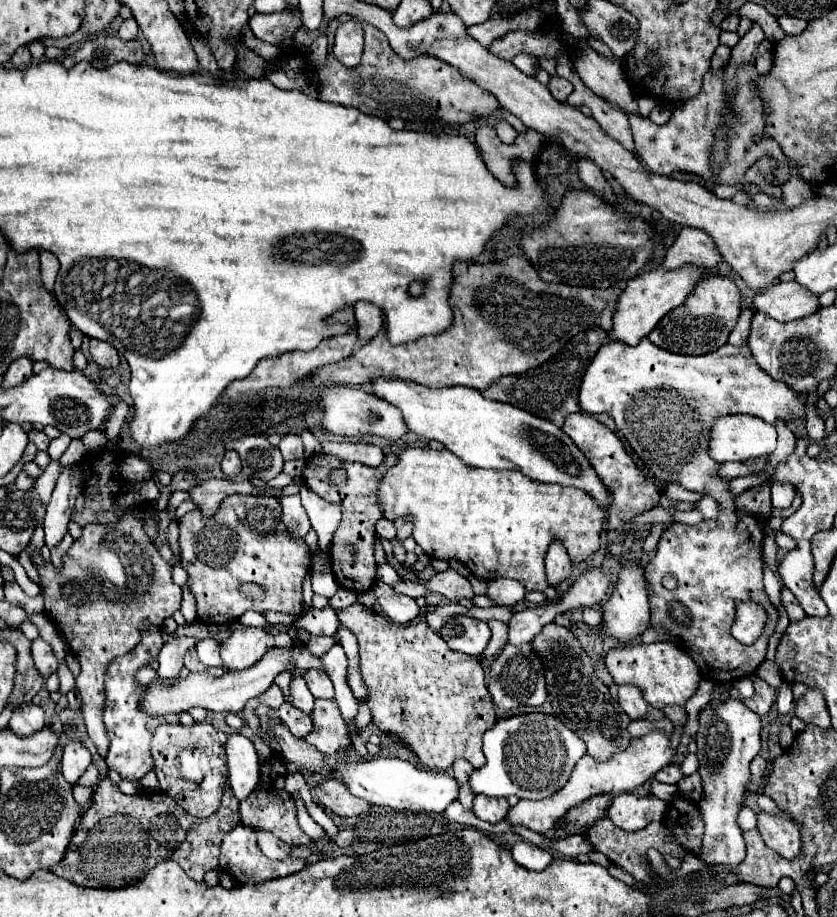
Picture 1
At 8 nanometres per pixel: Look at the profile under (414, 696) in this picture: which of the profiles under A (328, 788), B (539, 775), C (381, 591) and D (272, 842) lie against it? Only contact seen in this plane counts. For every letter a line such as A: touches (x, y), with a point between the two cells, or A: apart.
A: apart
B: touches (482, 746)
C: touches (400, 623)
D: apart

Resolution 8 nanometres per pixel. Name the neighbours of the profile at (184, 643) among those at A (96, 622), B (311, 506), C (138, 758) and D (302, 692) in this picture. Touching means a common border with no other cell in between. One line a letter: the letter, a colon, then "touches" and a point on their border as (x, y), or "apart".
A: apart
B: apart
C: touches (159, 650)
D: apart

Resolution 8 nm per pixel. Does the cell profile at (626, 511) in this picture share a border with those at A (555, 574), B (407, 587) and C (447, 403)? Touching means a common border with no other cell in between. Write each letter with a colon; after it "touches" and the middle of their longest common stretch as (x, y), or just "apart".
A: apart
B: apart
C: touches (589, 464)

